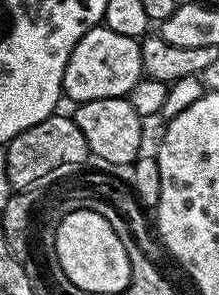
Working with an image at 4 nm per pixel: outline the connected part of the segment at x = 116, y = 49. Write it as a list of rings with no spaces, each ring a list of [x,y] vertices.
[[[102,23],[96,29],[88,29],[83,39],[75,43],[63,71],[61,92],[66,98],[70,97],[73,103],[123,97],[129,94],[131,87],[135,87],[142,76],[141,41],[135,37],[118,35]]]

